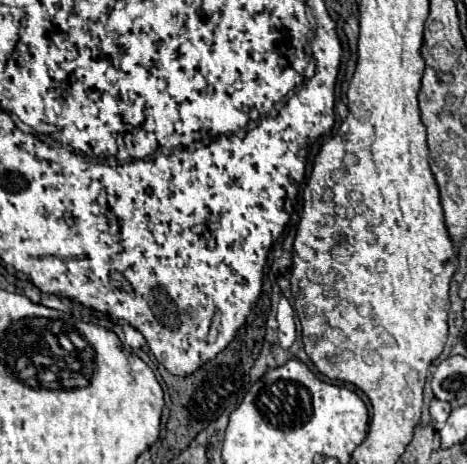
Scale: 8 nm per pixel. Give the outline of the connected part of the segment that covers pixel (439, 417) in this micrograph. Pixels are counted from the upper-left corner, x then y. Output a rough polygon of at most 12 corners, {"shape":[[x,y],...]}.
{"shape":[[433,399],[429,405],[435,427],[447,421],[451,405]]}

